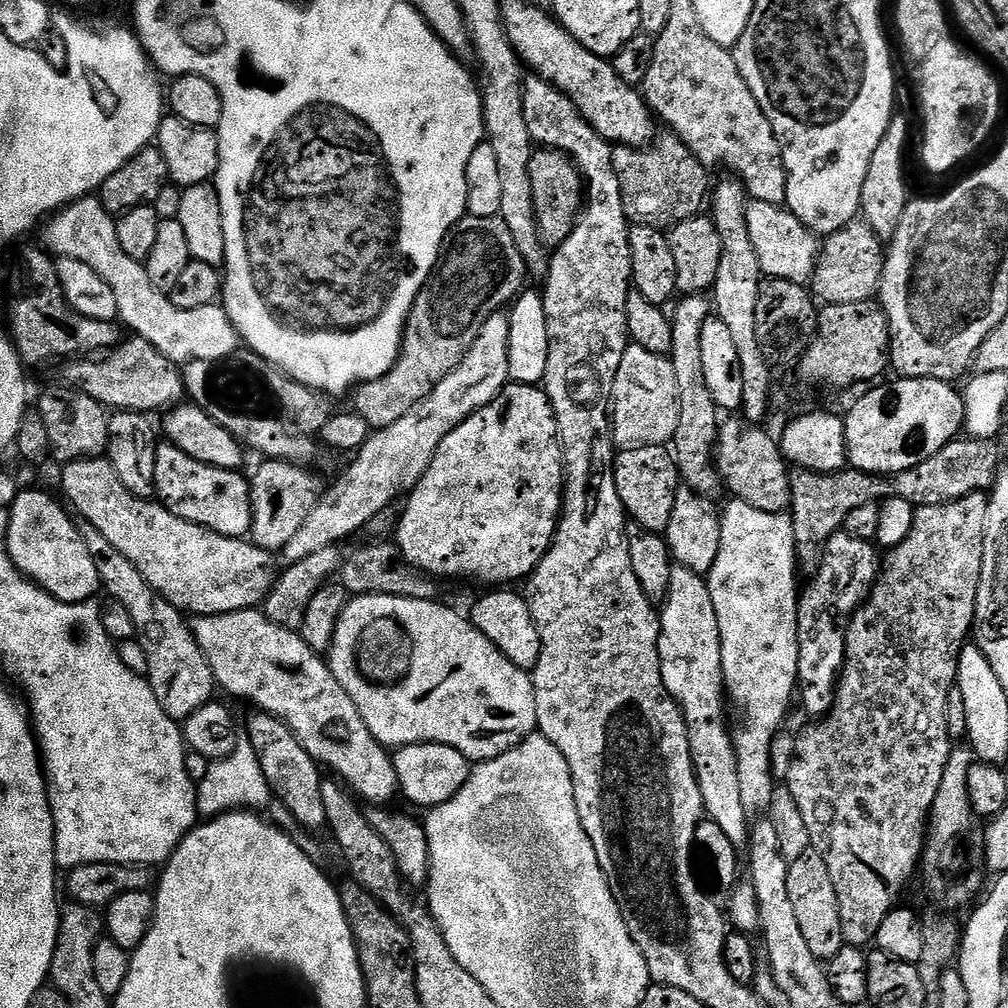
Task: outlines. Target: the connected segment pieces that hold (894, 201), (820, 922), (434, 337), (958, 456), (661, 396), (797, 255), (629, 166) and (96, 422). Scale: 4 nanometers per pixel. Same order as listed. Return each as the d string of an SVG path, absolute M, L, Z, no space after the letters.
M900 114L893 115L892 121L886 126L886 134L882 134L882 142L878 142L874 149L874 158L870 158L870 170L866 170L866 182L862 182L860 199L863 223L874 230L881 242L892 241L910 199L908 184L904 181L904 151L907 148L908 120Z
M809 850L802 854L802 858L791 861L788 865L786 890L790 894L790 903L794 905L794 915L798 917L802 938L806 938L806 946L810 946L810 954L814 954L814 958L821 962L832 960L834 954L838 954L838 950L842 950L846 945L842 934L838 894L834 890L830 870L826 870L824 855Z
M465 215L464 219L456 223L444 241L440 259L432 269L432 275L420 287L412 309L408 311L408 320L404 323L404 335L396 360L383 376L376 380L367 380L365 384L358 384L354 389L356 397L353 398L351 407L368 423L369 429L385 428L396 422L419 400L424 400L426 394L434 386L438 386L442 378L446 378L446 374L453 372L462 362L476 331L484 325L484 321L492 313L501 311L525 287L524 276L526 277L524 260L518 254L518 246L514 246L514 238L510 238L506 222L499 216L478 218Z
M957 438L951 440L946 446L942 446L942 450L938 450L938 454L930 454L930 458L926 458L926 462L918 462L918 466L910 466L910 470L891 474L859 472L854 467L839 472L811 472L805 468L796 468L789 475L788 481L792 491L790 515L796 539L797 561L801 565L810 563L812 559L815 561L823 553L829 538L843 529L846 514L850 514L850 510L855 510L858 506L883 502L893 496L894 498L906 498L906 502L910 502L915 509L925 508L926 506L949 504L958 498L969 496L972 492L984 492L991 489L1002 463L1000 448L996 443L997 441L992 438Z
M629 343L622 354L622 366L612 383L610 436L624 448L667 445L678 430L678 386L674 386L674 366L668 356L659 356Z
M749 199L744 205L746 230L750 234L750 243L754 254L758 254L758 266L765 277L773 280L789 280L795 284L807 285L816 269L818 255L818 236L811 232L787 207Z
M657 135L643 148L613 147L612 165L622 190L624 215L632 224L668 230L686 218L701 215L700 207L709 199L709 169L674 135Z
M59 386L48 388L40 396L38 414L46 426L46 438L50 438L48 451L51 459L60 460L61 465L71 460L91 460L105 455L108 447L108 421L109 413L103 404L94 402L86 394L76 388Z

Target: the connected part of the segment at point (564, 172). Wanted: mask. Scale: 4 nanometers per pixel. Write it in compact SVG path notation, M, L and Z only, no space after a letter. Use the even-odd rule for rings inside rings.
M552 148L536 150L528 166L528 185L532 191L532 213L536 216L540 239L548 246L561 244L576 222L578 205L582 200L580 169L564 152L556 152Z

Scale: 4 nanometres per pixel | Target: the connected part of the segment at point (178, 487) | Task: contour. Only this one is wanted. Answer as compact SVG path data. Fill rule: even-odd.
M156 444L154 458L154 492L159 503L172 511L178 518L223 536L243 537L252 524L249 481L240 477L239 471L206 466L190 454L178 450L173 444Z

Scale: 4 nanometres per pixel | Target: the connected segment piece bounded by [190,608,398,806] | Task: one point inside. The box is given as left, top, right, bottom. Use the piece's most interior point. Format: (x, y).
(271, 666)

